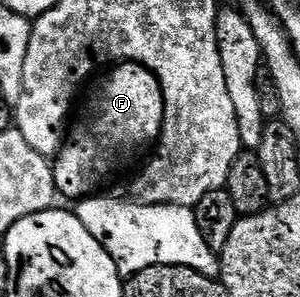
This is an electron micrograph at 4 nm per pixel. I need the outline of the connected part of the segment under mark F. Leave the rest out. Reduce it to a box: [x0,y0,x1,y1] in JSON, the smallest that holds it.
[54,62,163,199]

